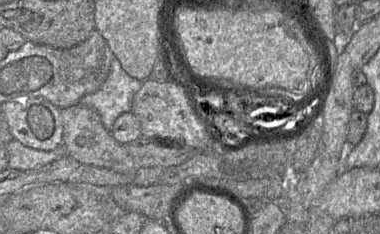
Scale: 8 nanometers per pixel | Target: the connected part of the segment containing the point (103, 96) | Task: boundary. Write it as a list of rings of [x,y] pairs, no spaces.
[[[114,57],[110,73],[101,88],[84,96],[80,102],[96,110],[103,125],[110,131],[121,114],[131,111],[133,98],[142,84],[143,81],[127,74]]]

